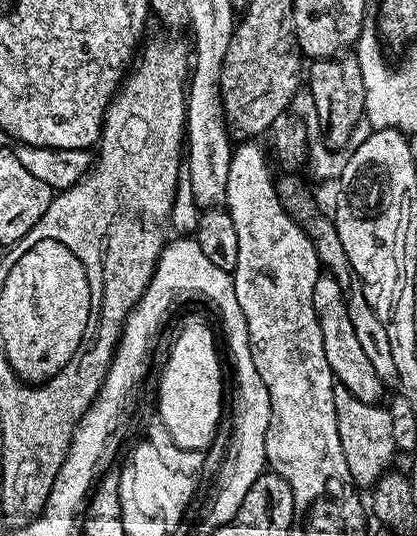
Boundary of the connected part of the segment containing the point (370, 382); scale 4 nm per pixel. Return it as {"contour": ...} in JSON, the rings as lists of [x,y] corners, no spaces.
{"contour":[[[321,274],[317,286],[313,286],[313,310],[321,326],[321,342],[325,346],[325,358],[331,367],[331,373],[342,387],[348,388],[357,398],[370,404],[380,403],[384,398],[385,386],[377,376],[377,370],[369,363],[368,356],[353,331],[353,322],[349,318],[345,289],[330,274]]]}

